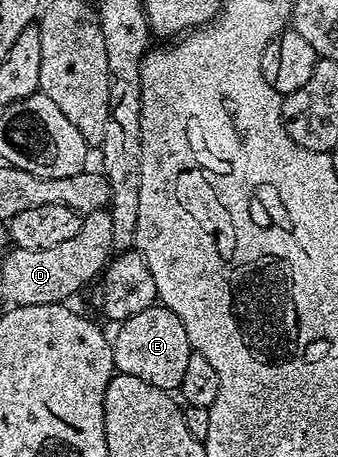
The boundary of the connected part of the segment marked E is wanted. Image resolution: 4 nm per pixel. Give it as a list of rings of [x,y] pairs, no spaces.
[[[153,305],[150,309],[142,309],[142,313],[134,313],[134,317],[123,320],[117,327],[120,328],[116,331],[116,339],[114,335],[111,340],[116,371],[130,377],[142,377],[142,381],[163,391],[179,392],[186,364],[194,353],[182,321],[178,321],[178,317],[174,317],[174,313],[170,313],[170,309],[166,309],[163,305]]]

